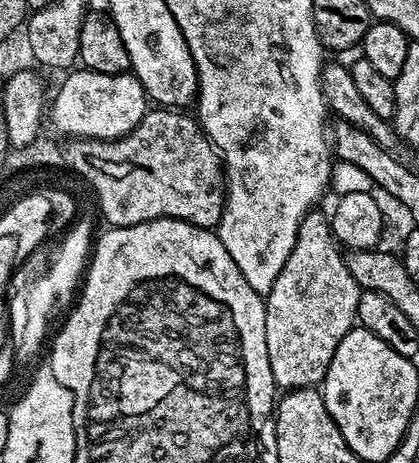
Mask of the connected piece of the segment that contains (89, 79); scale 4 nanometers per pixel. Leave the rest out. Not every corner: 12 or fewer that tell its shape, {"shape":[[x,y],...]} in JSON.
{"shape":[[72,70],[50,100],[67,138],[117,140],[150,111],[131,71]]}

